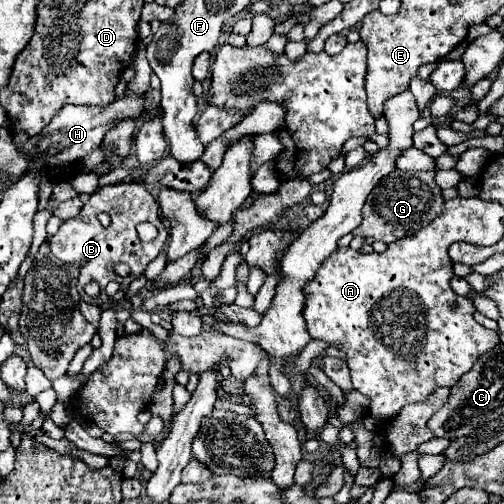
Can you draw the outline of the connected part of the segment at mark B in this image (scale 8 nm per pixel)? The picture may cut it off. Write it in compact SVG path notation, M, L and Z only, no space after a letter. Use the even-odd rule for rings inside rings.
M130 180L130 182L116 182L116 184L108 184L108 186L102 186L98 188L90 198L86 198L84 202L84 208L80 212L80 216L72 218L72 220L66 220L58 234L54 234L48 242L50 242L50 250L52 254L62 260L64 264L76 264L80 268L80 276L78 276L78 292L82 296L84 302L90 302L90 304L96 304L96 306L102 306L102 304L112 304L112 302L120 302L126 292L128 292L128 286L132 280L136 280L144 270L146 266L162 252L164 244L166 244L166 238L168 238L168 232L160 220L160 206L158 202L154 200L154 196L146 190L144 182L138 182L138 180ZM100 212L106 212L110 216L110 226L104 228L98 220L98 214ZM140 222L152 222L156 228L158 228L158 236L144 244L140 238L138 238L138 232L136 232L136 226ZM118 262L124 262L130 266L130 276L128 278L120 278L116 272L114 272L114 266ZM88 282L98 282L100 284L100 296L98 298L90 298L86 292L84 292L84 286ZM108 282L118 282L120 284L120 290L118 294L114 296L108 296L104 292L106 284Z

